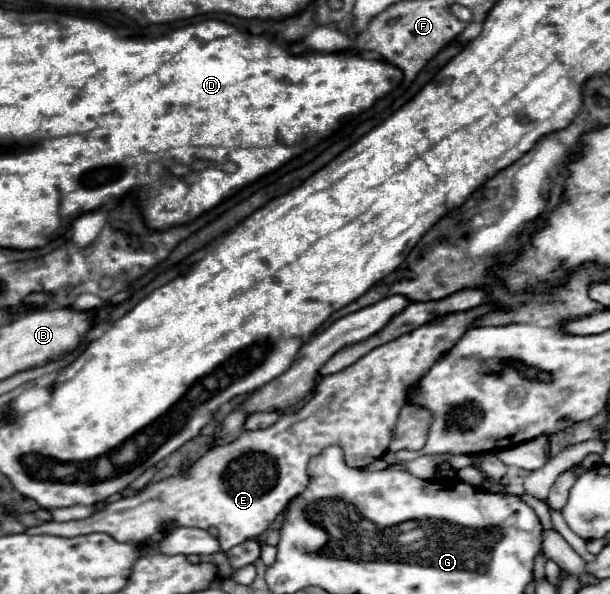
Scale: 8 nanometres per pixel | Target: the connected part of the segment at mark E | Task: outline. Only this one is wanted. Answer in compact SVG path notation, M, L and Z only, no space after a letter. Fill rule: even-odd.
M483 303L469 311L449 313L381 347L375 347L369 355L363 355L357 363L353 363L353 367L345 367L345 371L339 371L337 375L321 377L315 395L297 413L283 413L269 429L241 431L231 443L211 447L191 465L185 477L177 475L151 483L133 497L109 503L103 511L93 513L83 521L49 521L27 529L27 533L47 533L59 537L107 533L123 543L141 543L153 539L159 533L161 523L175 521L185 527L215 527L219 531L223 551L229 551L247 539L255 539L269 529L291 499L305 491L309 485L309 459L319 455L325 447L341 447L349 467L365 467L383 457L393 437L397 415L407 403L405 387L409 387L409 383L417 383L417 379L433 367L433 359L437 359L441 351L449 351L449 347L453 347L453 343L457 343L469 327L473 327L477 317L487 315L493 309L497 309L495 303Z

